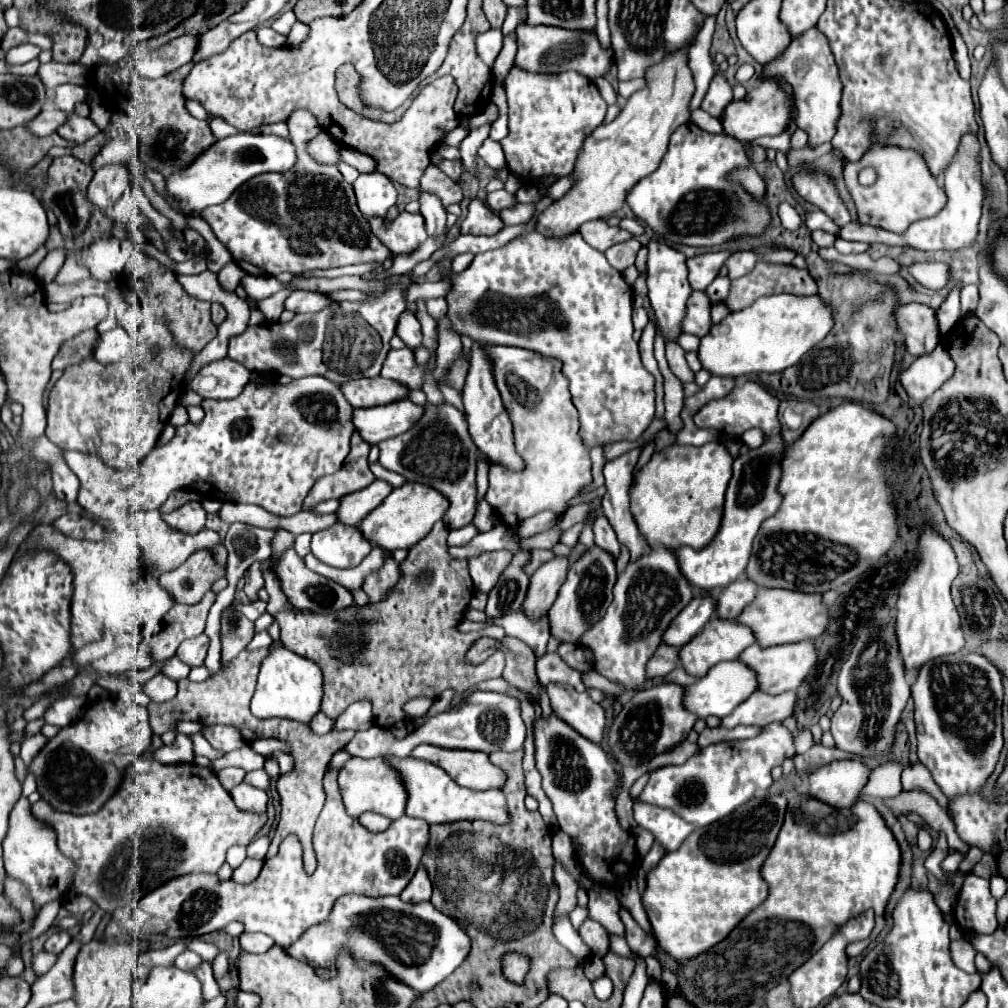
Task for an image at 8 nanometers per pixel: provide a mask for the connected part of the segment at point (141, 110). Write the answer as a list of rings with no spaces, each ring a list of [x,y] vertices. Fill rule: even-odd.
[[[128,56],[116,65],[106,65],[100,67],[98,71],[98,81],[104,87],[112,87],[116,89],[116,93],[123,93],[125,97],[130,95],[130,101],[140,117],[140,121],[136,121],[138,129],[140,129],[140,157],[142,161],[162,173],[164,177],[168,177],[170,173],[178,171],[180,167],[190,165],[198,153],[202,153],[206,147],[210,147],[212,143],[216,143],[216,137],[212,135],[208,121],[198,121],[194,119],[186,107],[184,107],[184,95],[182,95],[182,81],[190,71],[190,63],[180,67],[178,71],[172,71],[170,75],[164,75],[160,79],[140,79],[136,77],[131,64],[128,64]],[[126,72],[128,78],[126,79]]]

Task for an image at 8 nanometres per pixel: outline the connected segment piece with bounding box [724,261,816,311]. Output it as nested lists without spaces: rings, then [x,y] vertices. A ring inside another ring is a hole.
[[[758,261],[748,275],[730,281],[730,293],[724,299],[724,305],[730,311],[740,311],[752,305],[758,297],[776,293],[816,295],[816,283],[806,269]]]

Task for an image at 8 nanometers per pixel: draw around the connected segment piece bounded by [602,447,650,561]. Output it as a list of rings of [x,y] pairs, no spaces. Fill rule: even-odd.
[[[636,447],[636,449],[628,451],[628,453],[620,455],[618,459],[614,459],[614,461],[610,461],[610,463],[604,465],[606,495],[604,495],[604,499],[602,499],[602,513],[604,513],[604,517],[612,523],[614,531],[616,531],[616,535],[618,535],[618,541],[630,551],[630,561],[632,561],[632,559],[638,559],[640,555],[644,555],[644,551],[650,549],[648,541],[640,535],[640,531],[638,531],[638,527],[636,527],[636,521],[634,521],[634,517],[632,517],[632,513],[630,513],[628,487],[630,487],[630,483],[632,483],[632,471],[634,471],[634,467],[636,467],[636,463],[638,463],[638,457],[640,457],[640,449]]]

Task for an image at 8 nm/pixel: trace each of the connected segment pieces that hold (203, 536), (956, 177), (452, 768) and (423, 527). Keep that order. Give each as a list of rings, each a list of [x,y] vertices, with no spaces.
[[[158,511],[138,513],[138,517],[136,517],[136,521],[134,521],[132,527],[136,529],[136,533],[138,533],[138,543],[140,543],[142,551],[144,551],[144,555],[148,557],[146,561],[148,561],[150,565],[154,565],[156,575],[162,575],[162,573],[166,573],[166,571],[172,571],[172,569],[180,567],[196,549],[210,549],[212,545],[218,545],[218,543],[220,543],[218,533],[214,533],[214,531],[210,531],[210,529],[206,529],[206,527],[200,529],[198,533],[192,533],[192,535],[168,527],[168,525],[162,521],[162,517],[160,517]]]
[[[976,133],[964,135],[960,139],[960,151],[956,151],[956,159],[952,159],[948,171],[944,173],[944,189],[948,195],[946,207],[930,219],[916,221],[908,227],[902,235],[888,233],[884,229],[874,229],[862,223],[848,223],[840,229],[840,237],[848,241],[866,241],[866,243],[884,243],[884,245],[898,245],[898,247],[914,247],[922,251],[934,251],[936,247],[968,247],[978,235],[978,221],[982,215],[982,199],[984,189],[980,183],[980,143]]]
[[[418,745],[410,757],[424,759],[440,765],[458,785],[484,791],[500,789],[506,781],[504,771],[490,763],[486,753],[480,751],[460,751],[460,749],[440,749],[432,745]]]
[[[406,481],[402,487],[394,489],[370,515],[366,515],[358,527],[364,539],[372,543],[372,547],[394,553],[396,549],[410,549],[420,539],[424,539],[434,527],[434,523],[444,517],[446,509],[448,509],[448,501],[436,489]]]

